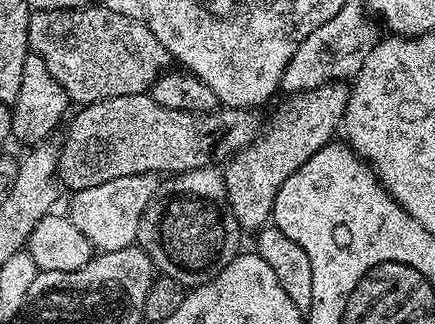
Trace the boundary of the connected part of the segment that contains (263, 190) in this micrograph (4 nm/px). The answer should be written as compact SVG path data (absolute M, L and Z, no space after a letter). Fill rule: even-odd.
M331 81L317 89L302 91L285 96L284 102L276 109L276 114L272 117L272 122L265 124L256 138L249 143L245 149L238 151L232 157L228 158L223 166L224 186L230 207L234 211L236 221L241 230L259 231L269 224L274 207L274 199L278 199L278 191L310 155L318 155L322 147L326 147L335 137L335 133L341 128L344 112L348 106L349 86L343 81Z

